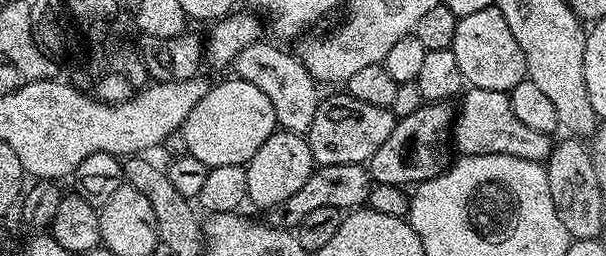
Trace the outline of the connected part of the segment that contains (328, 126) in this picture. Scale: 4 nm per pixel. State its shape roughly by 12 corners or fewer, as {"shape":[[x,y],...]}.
{"shape":[[348,91],[322,100],[307,140],[318,166],[365,165],[397,125]]}

